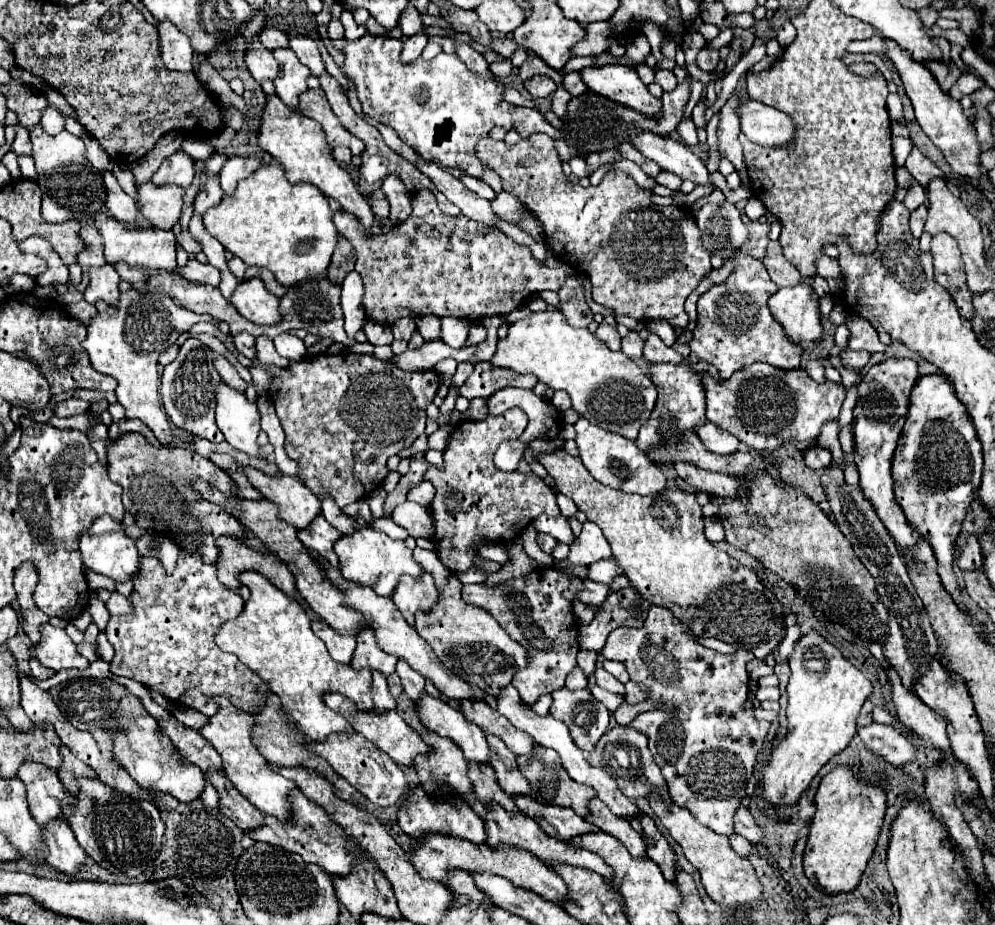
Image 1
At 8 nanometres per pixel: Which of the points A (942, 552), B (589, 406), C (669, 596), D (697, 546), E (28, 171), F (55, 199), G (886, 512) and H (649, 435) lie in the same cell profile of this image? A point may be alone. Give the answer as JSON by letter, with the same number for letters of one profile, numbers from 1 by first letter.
{"A":1,"B":2,"C":3,"D":3,"E":4,"F":5,"G":6,"H":7}

